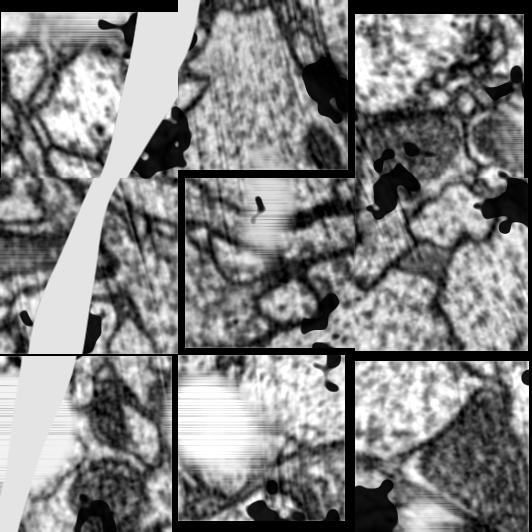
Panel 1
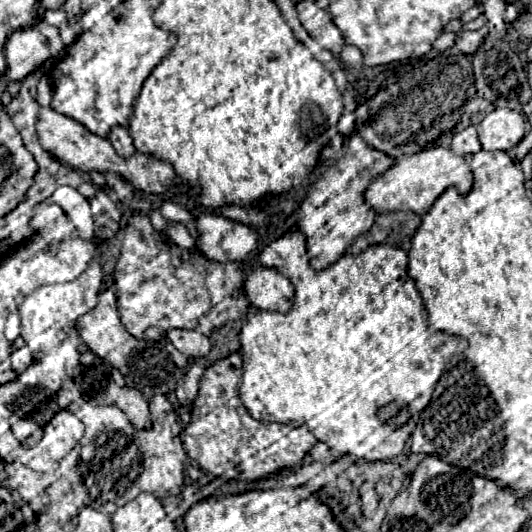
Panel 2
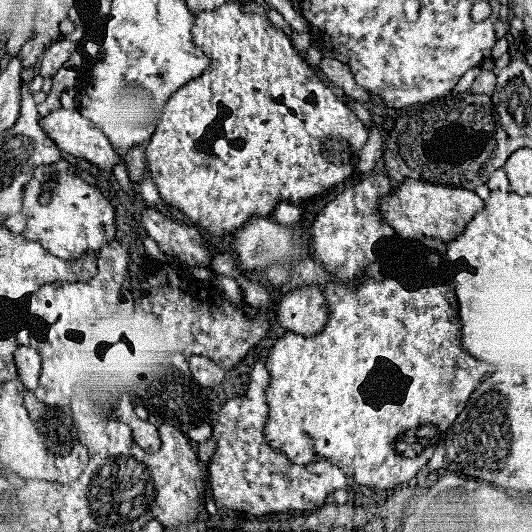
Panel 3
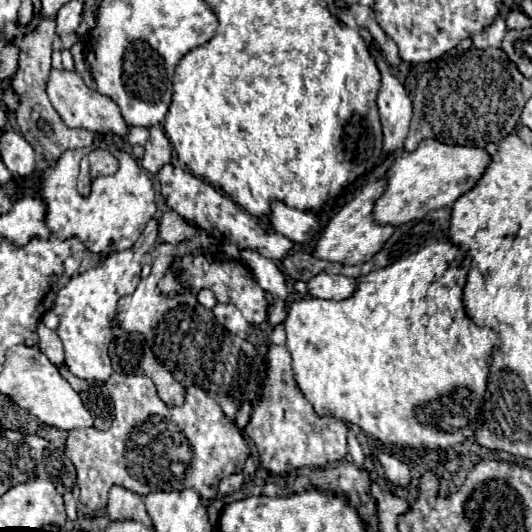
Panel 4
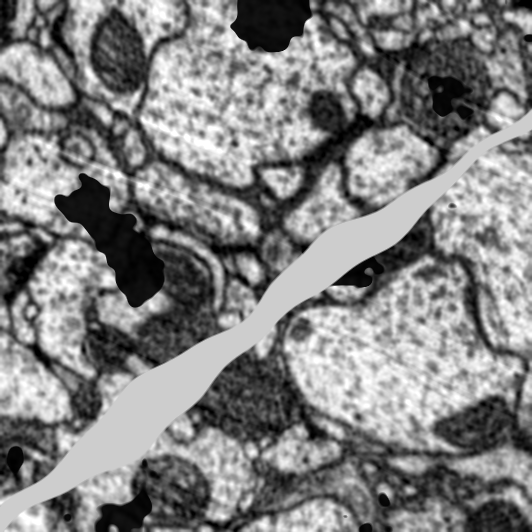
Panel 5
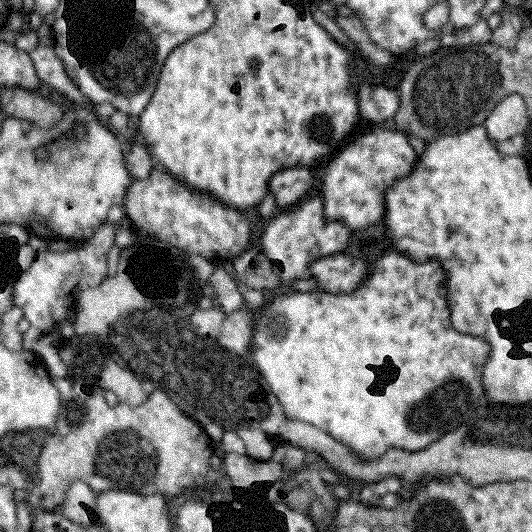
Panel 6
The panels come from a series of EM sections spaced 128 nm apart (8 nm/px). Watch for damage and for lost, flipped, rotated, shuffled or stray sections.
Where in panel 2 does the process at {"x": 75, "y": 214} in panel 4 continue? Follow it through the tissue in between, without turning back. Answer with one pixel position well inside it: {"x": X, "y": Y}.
{"x": 48, "y": 220}

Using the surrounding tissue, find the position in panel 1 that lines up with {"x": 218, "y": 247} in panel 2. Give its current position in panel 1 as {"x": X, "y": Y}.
{"x": 246, "y": 266}

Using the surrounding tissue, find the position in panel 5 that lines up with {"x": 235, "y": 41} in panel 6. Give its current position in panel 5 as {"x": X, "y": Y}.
{"x": 216, "y": 37}

